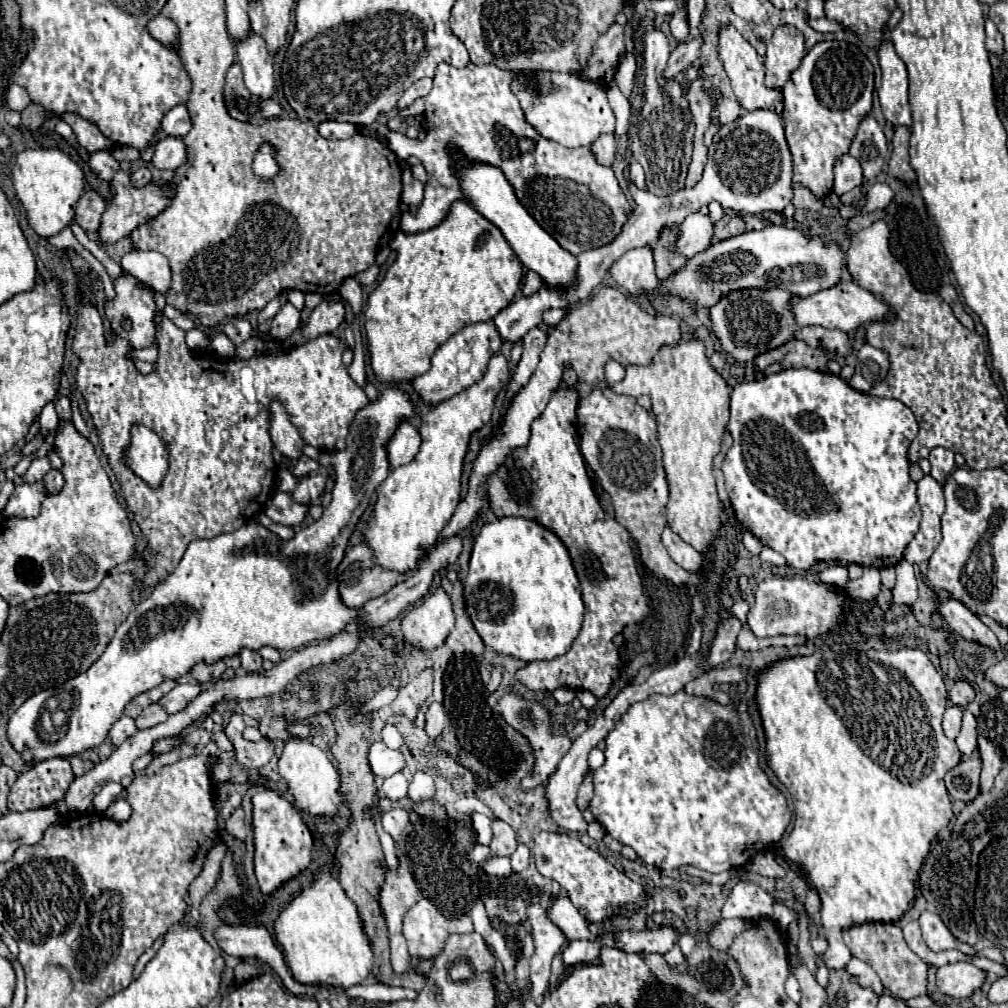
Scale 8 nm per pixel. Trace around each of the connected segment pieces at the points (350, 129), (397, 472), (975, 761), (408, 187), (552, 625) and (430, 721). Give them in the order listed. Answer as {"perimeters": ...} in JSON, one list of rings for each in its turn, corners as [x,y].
{"perimeters":[[[[323,121],[317,125],[317,131],[325,139],[349,139],[359,133],[359,127],[353,123],[339,123],[339,121]]],[[[495,355],[481,381],[455,397],[437,403],[423,415],[419,429],[423,443],[417,457],[399,469],[391,469],[389,477],[377,487],[377,503],[367,521],[367,529],[363,531],[363,543],[369,545],[377,565],[387,571],[407,573],[409,569],[415,569],[417,561],[435,545],[441,529],[461,501],[459,481],[469,437],[475,429],[481,429],[481,425],[491,421],[495,397],[507,381],[509,363],[503,355]]],[[[967,757],[959,765],[955,765],[945,775],[947,791],[953,799],[961,799],[965,803],[971,803],[979,791],[979,773],[981,773],[981,759],[979,757]]],[[[405,169],[403,171],[403,193],[401,199],[407,205],[419,205],[423,199],[423,183],[417,181],[415,177],[411,177],[411,171]]],[[[521,517],[487,521],[471,551],[465,605],[483,643],[525,663],[565,655],[583,621],[581,587],[565,545],[545,527]]],[[[438,702],[431,703],[429,709],[427,709],[427,713],[425,713],[425,721],[427,721],[427,723],[425,723],[427,735],[429,735],[431,739],[439,737],[441,731],[443,731],[447,725],[447,713],[445,713],[443,704]]]]}

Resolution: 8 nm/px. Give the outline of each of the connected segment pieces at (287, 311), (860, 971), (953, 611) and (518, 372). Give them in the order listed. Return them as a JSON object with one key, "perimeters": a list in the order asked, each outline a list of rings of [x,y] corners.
{"perimeters":[[[[287,301],[281,311],[273,317],[273,325],[271,325],[271,337],[275,339],[285,339],[289,337],[297,327],[299,327],[299,311]]],[[[853,957],[853,959],[847,963],[845,969],[847,969],[847,973],[851,973],[851,979],[853,979],[857,985],[863,985],[863,987],[867,987],[867,989],[873,989],[879,997],[885,995],[883,983],[879,981],[877,973],[875,973],[867,963],[863,963],[863,961],[859,961],[857,957]]],[[[955,599],[939,601],[937,611],[945,617],[951,631],[957,633],[959,637],[963,637],[967,641],[975,641],[983,647],[989,647],[995,653],[1001,651],[1001,643],[997,641],[995,633],[979,617],[975,617],[963,603],[959,603]]],[[[531,329],[525,337],[523,337],[523,357],[505,389],[505,401],[503,405],[509,405],[511,399],[519,393],[519,389],[523,385],[527,385],[529,377],[533,375],[537,363],[539,363],[539,355],[545,347],[545,341],[547,341],[547,335],[541,331],[541,329]]]]}

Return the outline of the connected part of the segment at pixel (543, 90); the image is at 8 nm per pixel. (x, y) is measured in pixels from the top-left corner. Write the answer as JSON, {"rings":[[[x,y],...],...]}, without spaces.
{"rings":[[[525,71],[513,77],[511,91],[519,97],[525,121],[543,137],[565,147],[591,145],[597,135],[613,133],[615,115],[609,107],[603,85],[587,81],[579,75],[557,71]]]}

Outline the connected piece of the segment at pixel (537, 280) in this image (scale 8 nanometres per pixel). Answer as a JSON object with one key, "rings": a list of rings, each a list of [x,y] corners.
{"rings":[[[529,271],[529,273],[525,275],[525,283],[523,283],[523,295],[525,295],[525,297],[529,297],[529,295],[533,295],[533,293],[537,293],[541,285],[543,285],[543,281],[541,281],[541,277],[539,277],[537,273],[533,273],[533,271]]]}

